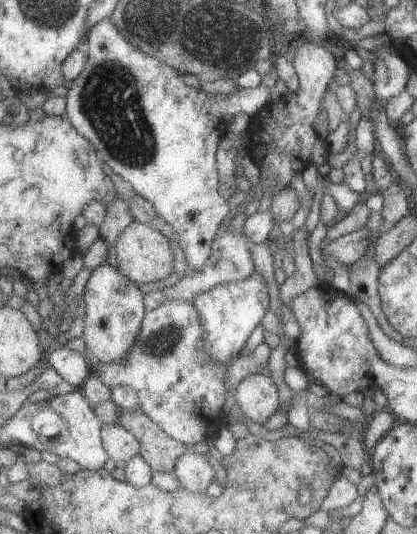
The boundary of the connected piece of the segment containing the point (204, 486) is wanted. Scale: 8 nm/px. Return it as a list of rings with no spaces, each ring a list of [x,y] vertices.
[[[187,451],[179,460],[175,472],[181,486],[193,492],[206,493],[215,481],[215,467],[205,455]]]

